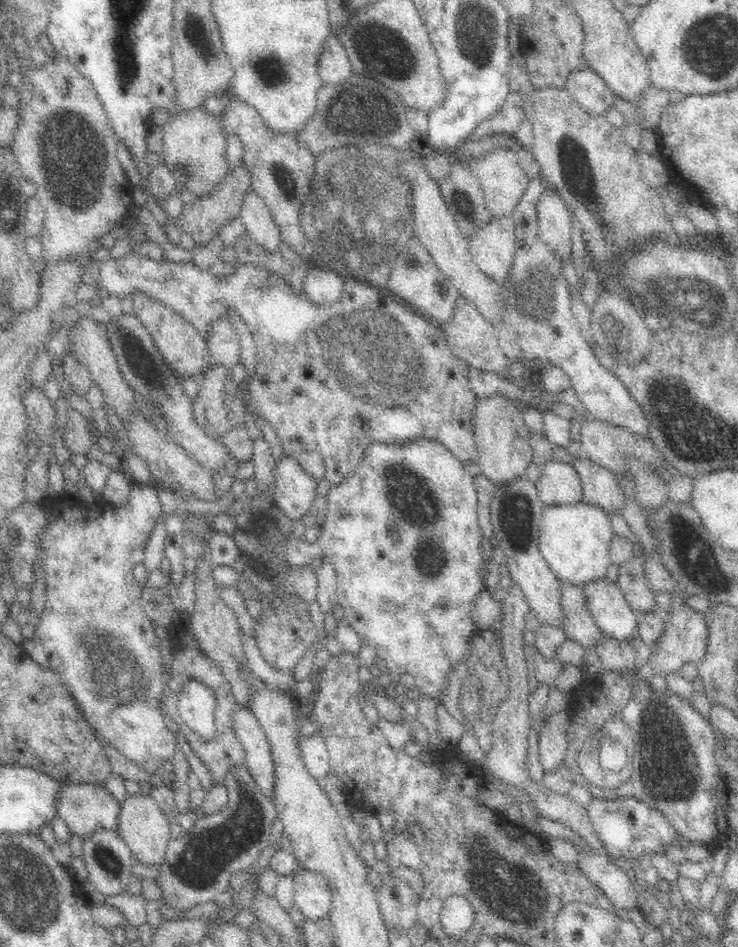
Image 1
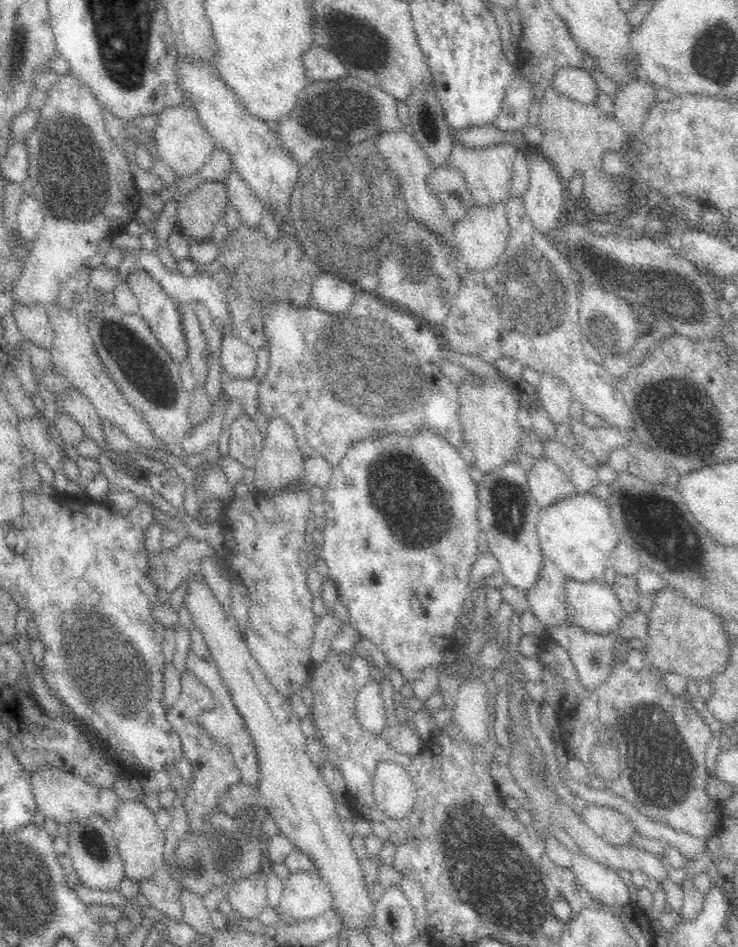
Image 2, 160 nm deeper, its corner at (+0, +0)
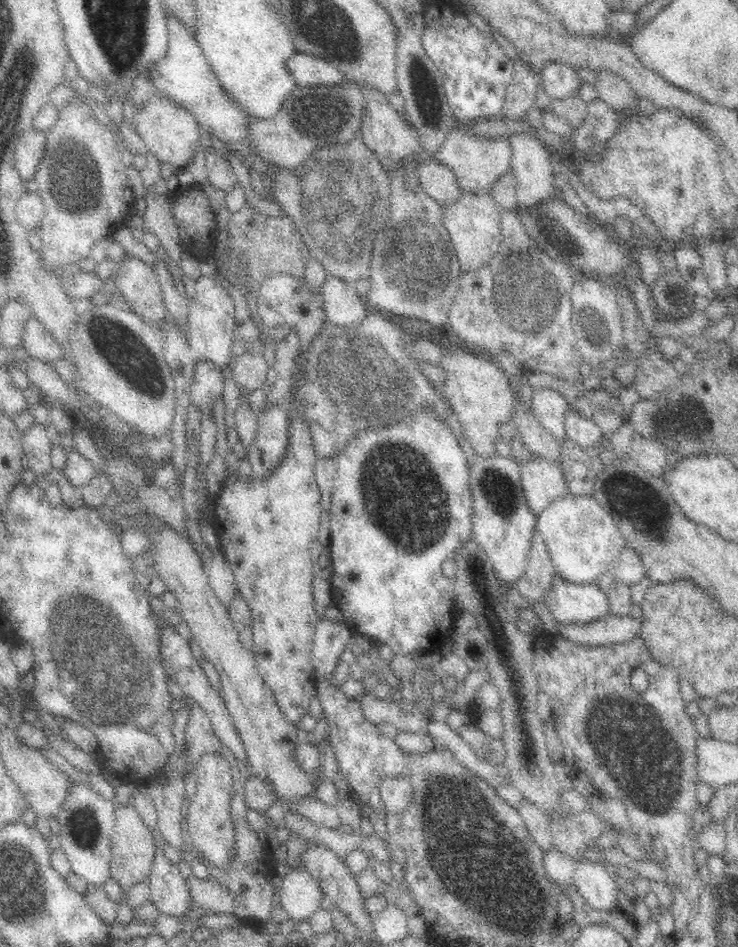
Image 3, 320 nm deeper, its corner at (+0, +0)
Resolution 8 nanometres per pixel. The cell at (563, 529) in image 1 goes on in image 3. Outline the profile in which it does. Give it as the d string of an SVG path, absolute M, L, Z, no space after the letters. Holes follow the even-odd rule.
M567 493L554 500L538 516L537 528L544 534L557 574L577 585L594 584L603 574L612 572L615 560L625 547L615 520L592 495L572 496Z

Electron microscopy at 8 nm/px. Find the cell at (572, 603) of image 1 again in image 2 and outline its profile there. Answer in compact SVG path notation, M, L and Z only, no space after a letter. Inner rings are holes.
M540 554L540 572L532 588L525 591L528 609L544 626L570 625L564 591L565 576L544 554Z

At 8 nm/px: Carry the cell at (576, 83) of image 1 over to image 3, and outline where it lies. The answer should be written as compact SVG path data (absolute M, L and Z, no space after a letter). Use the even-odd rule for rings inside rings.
M549 62L540 70L540 85L550 99L562 100L576 93L582 81L576 71L566 63Z

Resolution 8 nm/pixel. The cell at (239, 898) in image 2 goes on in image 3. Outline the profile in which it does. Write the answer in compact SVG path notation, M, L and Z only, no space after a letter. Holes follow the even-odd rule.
M190 876L185 882L190 892L189 910L200 910L203 916L228 917L235 913L234 897L221 879Z

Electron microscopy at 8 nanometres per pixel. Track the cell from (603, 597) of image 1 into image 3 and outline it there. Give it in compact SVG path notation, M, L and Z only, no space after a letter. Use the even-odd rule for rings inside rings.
M554 574L544 604L561 624L588 624L609 614L608 599L596 583L577 585Z

